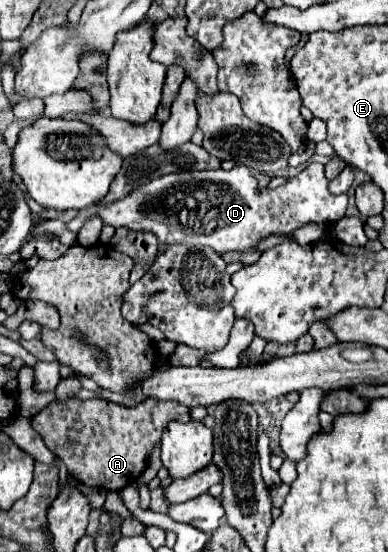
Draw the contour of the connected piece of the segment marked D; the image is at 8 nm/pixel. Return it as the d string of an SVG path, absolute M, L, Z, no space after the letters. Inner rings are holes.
M308 164L302 168L296 176L288 178L288 182L280 188L274 190L262 190L260 194L256 192L254 186L254 176L248 168L244 166L234 166L232 170L202 170L202 172L174 172L168 176L160 176L156 180L150 180L148 184L142 184L128 196L106 202L100 206L90 206L86 210L80 210L78 216L70 222L66 222L66 228L70 232L78 232L84 222L90 216L100 216L104 224L114 226L114 228L130 228L134 232L152 232L160 240L160 244L188 244L188 246L210 246L218 254L236 250L236 252L254 252L256 242L262 238L276 234L276 232L292 232L308 222L318 222L318 224L332 224L340 218L344 218L348 206L348 194L332 194L328 190L328 178L324 176L322 164Z

